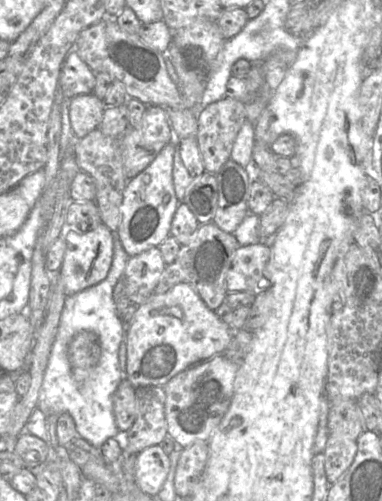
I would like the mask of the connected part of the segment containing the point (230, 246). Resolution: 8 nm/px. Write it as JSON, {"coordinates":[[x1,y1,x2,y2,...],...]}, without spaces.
{"coordinates":[[214,222,200,224,193,238,180,246,175,260,166,265,154,290,154,294,163,294,178,283,189,284,202,298,207,307,215,310,226,298,226,274,233,254,239,247,233,233,221,230]]}

